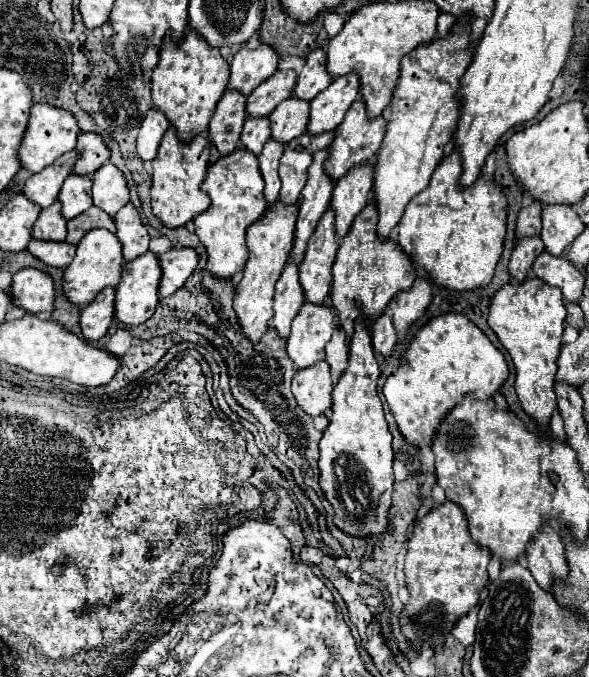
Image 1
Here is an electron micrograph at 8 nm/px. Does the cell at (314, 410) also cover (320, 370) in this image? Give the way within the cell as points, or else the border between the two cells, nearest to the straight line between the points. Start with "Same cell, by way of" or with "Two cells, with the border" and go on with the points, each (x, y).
Same cell, by way of (315, 390)

